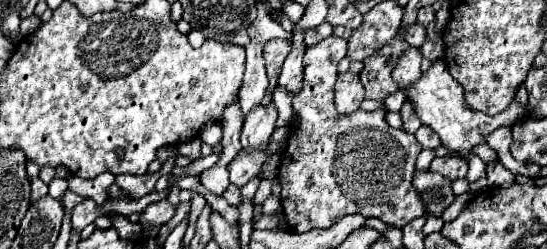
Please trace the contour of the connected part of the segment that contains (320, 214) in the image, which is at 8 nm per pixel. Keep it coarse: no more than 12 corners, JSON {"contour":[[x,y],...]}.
{"contour":[[329,36],[303,56],[277,180],[295,232],[423,216],[419,142],[339,114]]}

